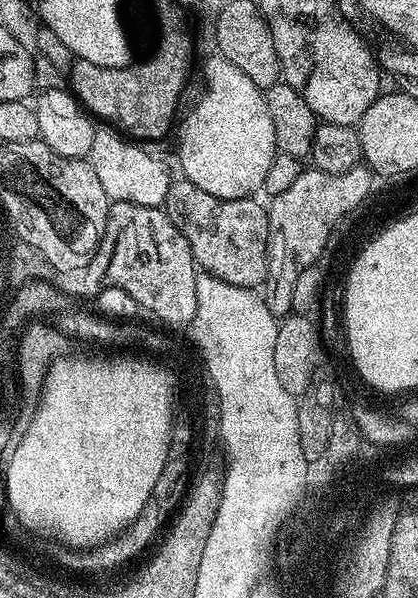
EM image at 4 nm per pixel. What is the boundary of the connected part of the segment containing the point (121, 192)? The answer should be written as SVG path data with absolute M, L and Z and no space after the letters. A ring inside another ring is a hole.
M96 128L89 160L93 171L97 171L97 180L101 182L101 187L105 187L105 195L111 201L128 201L156 207L166 202L173 174L147 149L150 148L128 139L114 128Z

